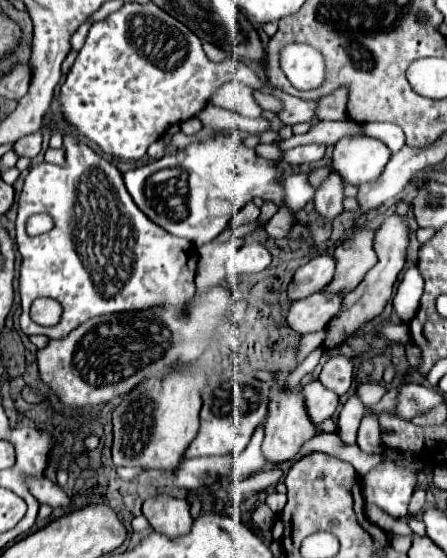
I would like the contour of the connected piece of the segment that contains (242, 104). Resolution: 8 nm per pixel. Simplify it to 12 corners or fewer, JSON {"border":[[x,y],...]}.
{"border":[[227,82],[209,98],[211,104],[247,118],[261,116],[253,88]]}

